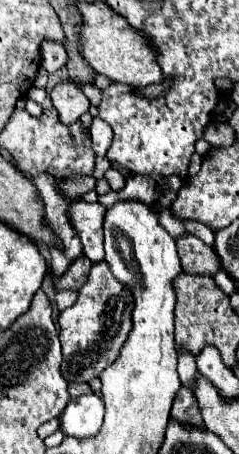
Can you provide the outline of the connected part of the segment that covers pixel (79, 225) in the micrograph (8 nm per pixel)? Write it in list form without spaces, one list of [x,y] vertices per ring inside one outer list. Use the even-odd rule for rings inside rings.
[[[77,200],[73,208],[69,210],[69,218],[79,232],[79,238],[83,242],[83,252],[93,260],[103,260],[103,244],[101,244],[101,220],[105,220],[105,206],[95,202],[87,204],[83,200]]]

